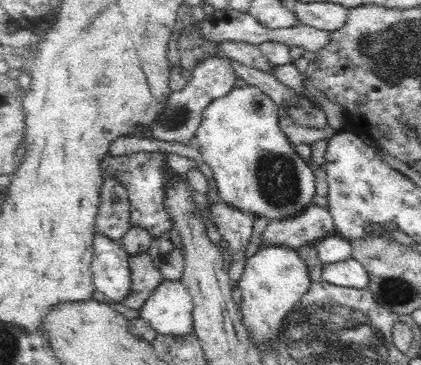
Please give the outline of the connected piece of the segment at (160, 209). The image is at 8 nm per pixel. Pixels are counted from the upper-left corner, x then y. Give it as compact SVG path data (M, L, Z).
M136 152L129 156L107 156L100 162L101 174L105 178L115 178L127 190L130 198L130 226L140 226L150 232L153 238L161 238L173 230L173 223L165 210L167 178L173 176L173 169L167 167L166 153Z

